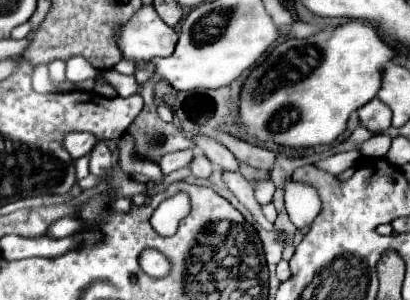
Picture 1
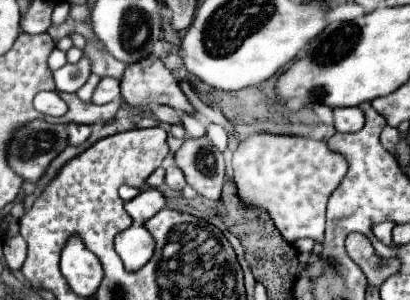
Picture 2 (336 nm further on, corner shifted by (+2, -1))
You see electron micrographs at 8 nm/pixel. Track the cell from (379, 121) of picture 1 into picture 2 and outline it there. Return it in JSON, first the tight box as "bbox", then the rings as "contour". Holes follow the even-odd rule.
{"bbox":[333,108,365,132],"contour":[[[335,108],[333,112],[337,132],[357,132],[365,124],[365,114],[361,108]]]}

